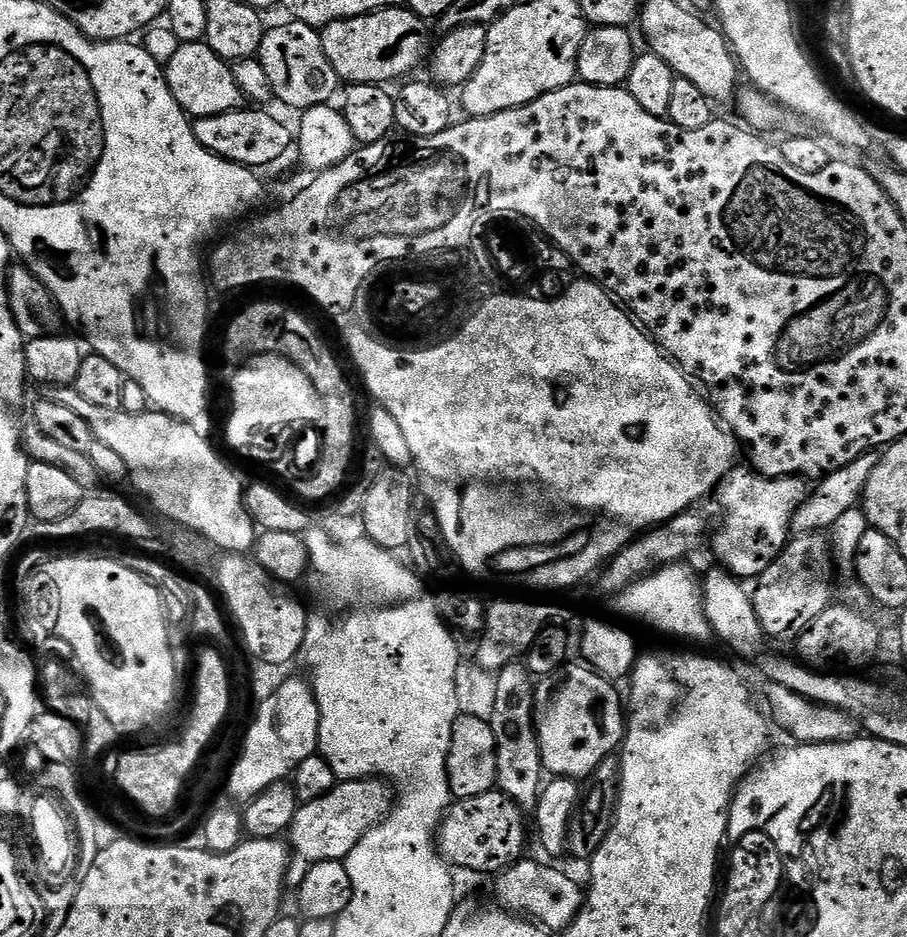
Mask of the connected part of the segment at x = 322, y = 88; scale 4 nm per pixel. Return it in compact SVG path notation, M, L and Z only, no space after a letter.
M289 19L287 23L265 31L258 53L258 59L270 77L273 97L297 110L329 103L336 92L338 77L334 66L330 66L330 58L326 58L326 50L322 50L319 31L300 20Z

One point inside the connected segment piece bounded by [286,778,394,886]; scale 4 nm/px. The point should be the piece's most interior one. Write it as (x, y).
(327, 829)

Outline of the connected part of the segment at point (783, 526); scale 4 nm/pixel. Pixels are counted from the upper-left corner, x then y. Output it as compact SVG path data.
M733 465L717 485L717 505L726 512L724 527L710 538L715 560L739 580L755 580L782 554L792 532L792 519L808 497L810 484L798 476L761 476L749 465Z

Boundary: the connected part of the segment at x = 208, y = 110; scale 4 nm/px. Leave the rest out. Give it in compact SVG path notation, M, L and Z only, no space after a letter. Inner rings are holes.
M206 42L181 44L164 68L164 76L168 80L170 94L174 94L178 106L189 117L217 116L245 107L242 90L238 90L238 82L234 82L231 63L214 54Z

